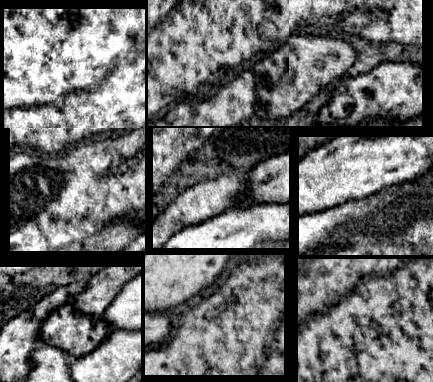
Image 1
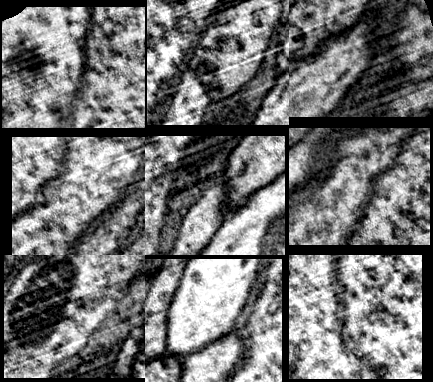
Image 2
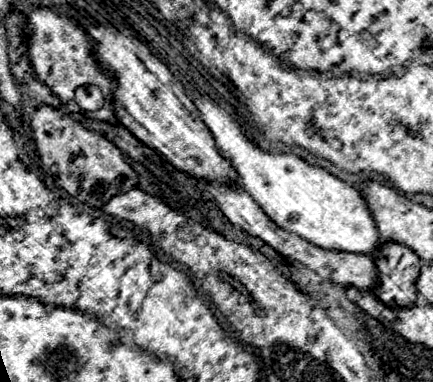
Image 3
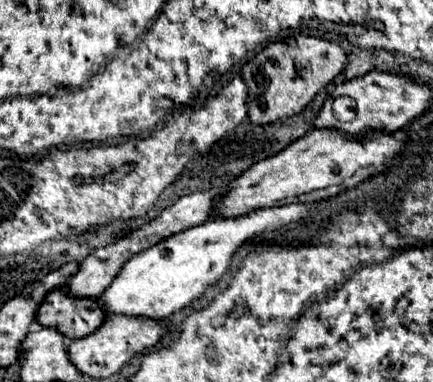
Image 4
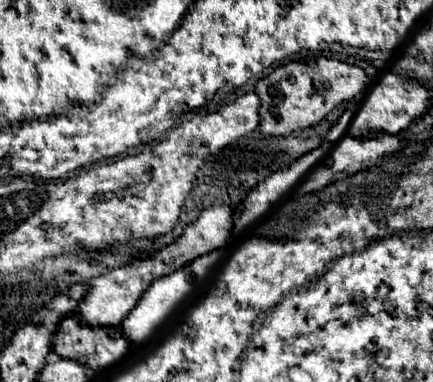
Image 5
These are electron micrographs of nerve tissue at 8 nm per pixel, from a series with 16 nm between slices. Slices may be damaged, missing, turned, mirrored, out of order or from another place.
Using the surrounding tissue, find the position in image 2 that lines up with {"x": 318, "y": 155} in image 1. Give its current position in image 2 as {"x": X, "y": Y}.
{"x": 274, "y": 98}

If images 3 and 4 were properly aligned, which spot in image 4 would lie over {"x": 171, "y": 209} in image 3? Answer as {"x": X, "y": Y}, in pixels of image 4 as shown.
{"x": 214, "y": 141}

